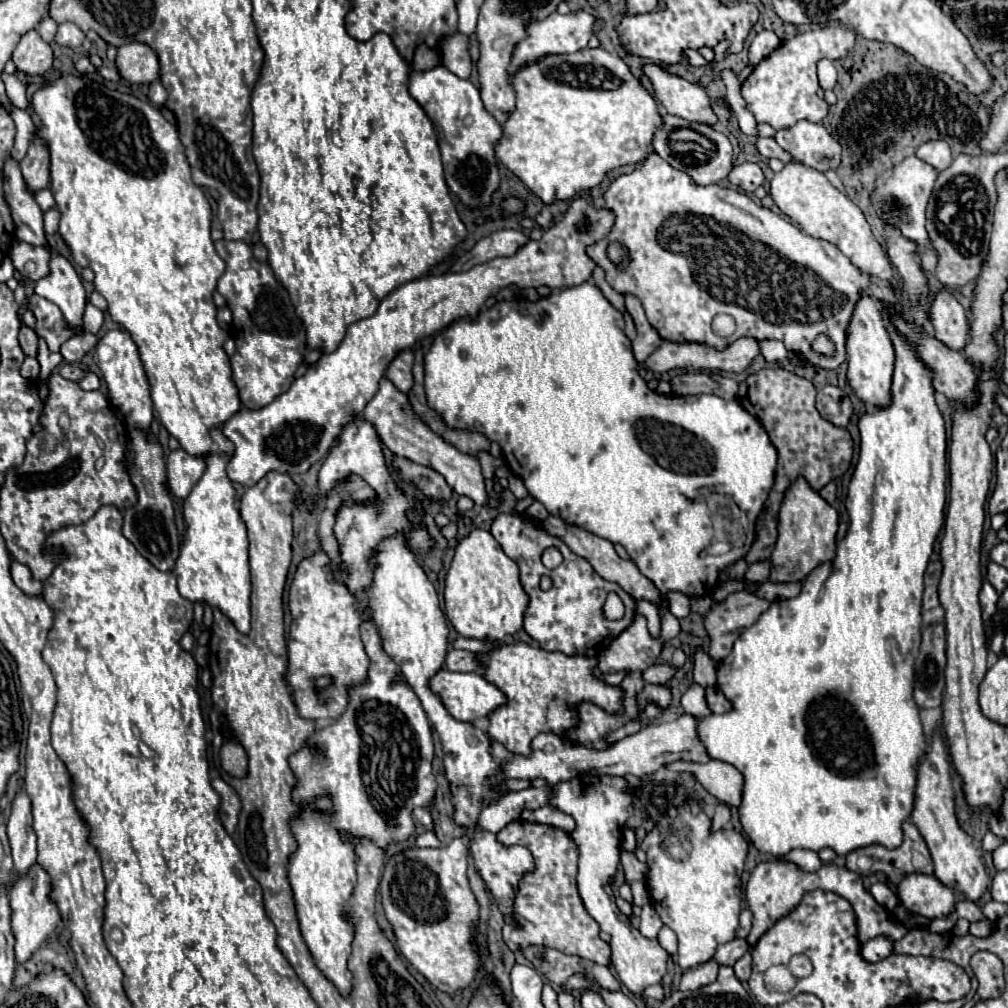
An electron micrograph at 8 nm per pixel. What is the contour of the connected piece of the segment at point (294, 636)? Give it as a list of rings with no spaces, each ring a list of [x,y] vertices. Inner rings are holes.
[[[323,551],[313,553],[297,565],[289,587],[289,609],[292,624],[287,642],[287,681],[293,691],[295,705],[299,707],[301,717],[307,719],[339,717],[345,713],[349,703],[349,689],[367,681],[369,657],[365,653],[359,627],[369,619],[369,613],[361,601],[335,579],[331,559]],[[321,675],[331,675],[333,685],[325,689],[323,695],[317,695],[313,679]]]

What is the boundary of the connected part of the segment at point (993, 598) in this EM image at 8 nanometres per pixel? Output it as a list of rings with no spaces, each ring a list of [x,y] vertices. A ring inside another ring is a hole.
[[[983,579],[981,591],[979,591],[979,601],[981,601],[981,611],[983,611],[983,621],[987,627],[991,625],[989,621],[997,611],[997,599],[999,599],[999,593],[989,585],[987,579]]]

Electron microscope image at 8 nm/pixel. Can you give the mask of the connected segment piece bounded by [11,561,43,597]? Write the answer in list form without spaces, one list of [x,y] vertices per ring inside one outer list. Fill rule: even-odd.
[[[13,561],[11,563],[11,575],[13,575],[13,581],[15,585],[25,593],[25,595],[33,595],[33,597],[39,597],[43,593],[43,585],[41,581],[35,581],[33,575],[29,573],[29,567]]]

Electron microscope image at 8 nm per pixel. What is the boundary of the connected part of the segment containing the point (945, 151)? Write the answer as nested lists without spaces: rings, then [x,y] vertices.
[[[927,141],[925,145],[921,145],[917,149],[917,157],[925,163],[929,163],[931,167],[935,167],[937,171],[943,171],[951,165],[953,155],[949,145],[945,145],[945,141]]]

